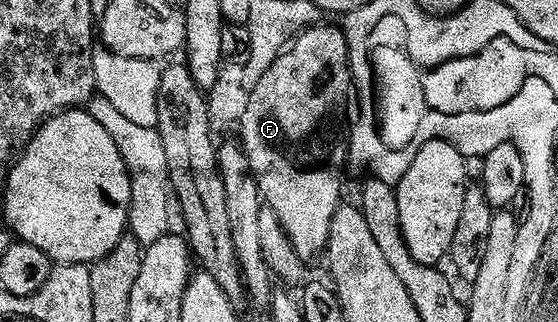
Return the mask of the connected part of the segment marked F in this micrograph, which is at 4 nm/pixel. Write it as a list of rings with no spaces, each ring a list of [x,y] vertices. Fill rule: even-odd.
[[[315,24],[309,30],[303,30],[289,47],[278,57],[272,64],[272,68],[268,68],[268,72],[264,72],[264,76],[260,76],[260,80],[249,91],[249,98],[246,102],[246,111],[240,123],[240,131],[242,130],[242,138],[240,145],[245,151],[247,160],[250,162],[250,171],[253,178],[258,182],[258,190],[264,199],[265,205],[272,208],[272,212],[276,212],[276,216],[280,216],[280,224],[284,224],[284,232],[288,232],[288,236],[292,240],[292,248],[296,248],[296,256],[300,256],[303,264],[310,264],[310,261],[319,254],[325,255],[326,245],[330,242],[330,233],[332,232],[332,216],[336,216],[339,206],[343,205],[342,198],[342,169],[348,166],[348,118],[346,122],[346,101],[351,101],[352,79],[350,77],[350,45],[346,39],[345,29],[334,26],[322,26],[323,24]]]

